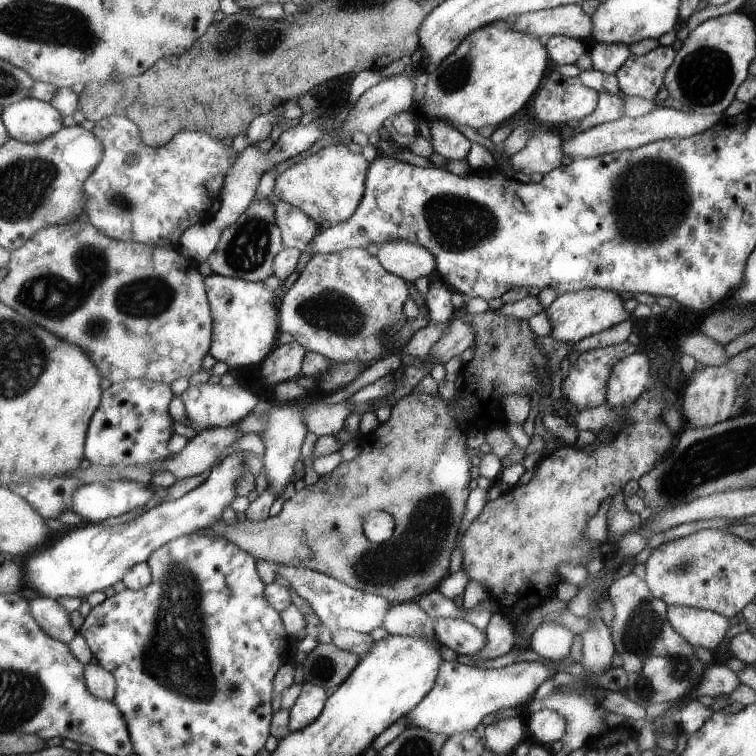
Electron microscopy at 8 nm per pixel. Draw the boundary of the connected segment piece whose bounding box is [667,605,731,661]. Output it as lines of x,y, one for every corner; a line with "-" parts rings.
669,605
667,608
667,619
671,622
672,628
680,633
693,647
708,649
712,654
716,654
715,660
721,661
721,654
714,653
720,644
724,642
726,632
731,627
729,618
714,611
685,607
682,605

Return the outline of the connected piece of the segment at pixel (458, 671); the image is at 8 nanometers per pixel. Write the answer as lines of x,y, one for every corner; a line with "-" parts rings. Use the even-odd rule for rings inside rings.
569,655
556,662
558,665
555,668
550,663
522,661
499,669
480,669
456,660
444,661
439,667
435,686
422,702
408,713
409,725
450,737
462,731
472,731
487,714
498,712
502,708
520,709
522,706
528,706
545,680
560,672
564,664
574,662
575,660

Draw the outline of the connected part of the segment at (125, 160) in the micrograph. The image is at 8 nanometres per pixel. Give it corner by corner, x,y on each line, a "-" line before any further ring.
110,115
99,120
92,132
103,141
103,158
84,183
85,212
90,224
116,240
152,246
177,246
188,224
204,221
210,206
220,202
224,177
237,157
232,147
224,148
219,140
212,140
210,136
198,132
180,132
176,140
162,147
151,147
143,141
139,125
120,115

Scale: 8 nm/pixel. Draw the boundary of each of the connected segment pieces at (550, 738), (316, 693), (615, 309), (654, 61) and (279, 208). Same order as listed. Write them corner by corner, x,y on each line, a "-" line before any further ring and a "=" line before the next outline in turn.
540,709
528,716
526,725
533,743
549,747
566,734
568,723
559,712
=
304,682
301,693
291,708
289,733
312,724
320,716
327,698
325,688
=
600,287
585,288
576,292
568,291
557,295
556,300
545,310
552,325
550,336
554,340
574,344
583,338
602,332
632,318
632,313
626,311
624,302
620,293
=
658,45
643,55
630,58
617,70
620,93
654,99
666,78
666,71
678,57
673,47
=
274,199
276,224
282,230
283,248
302,250
316,235
320,226
303,209
296,205

